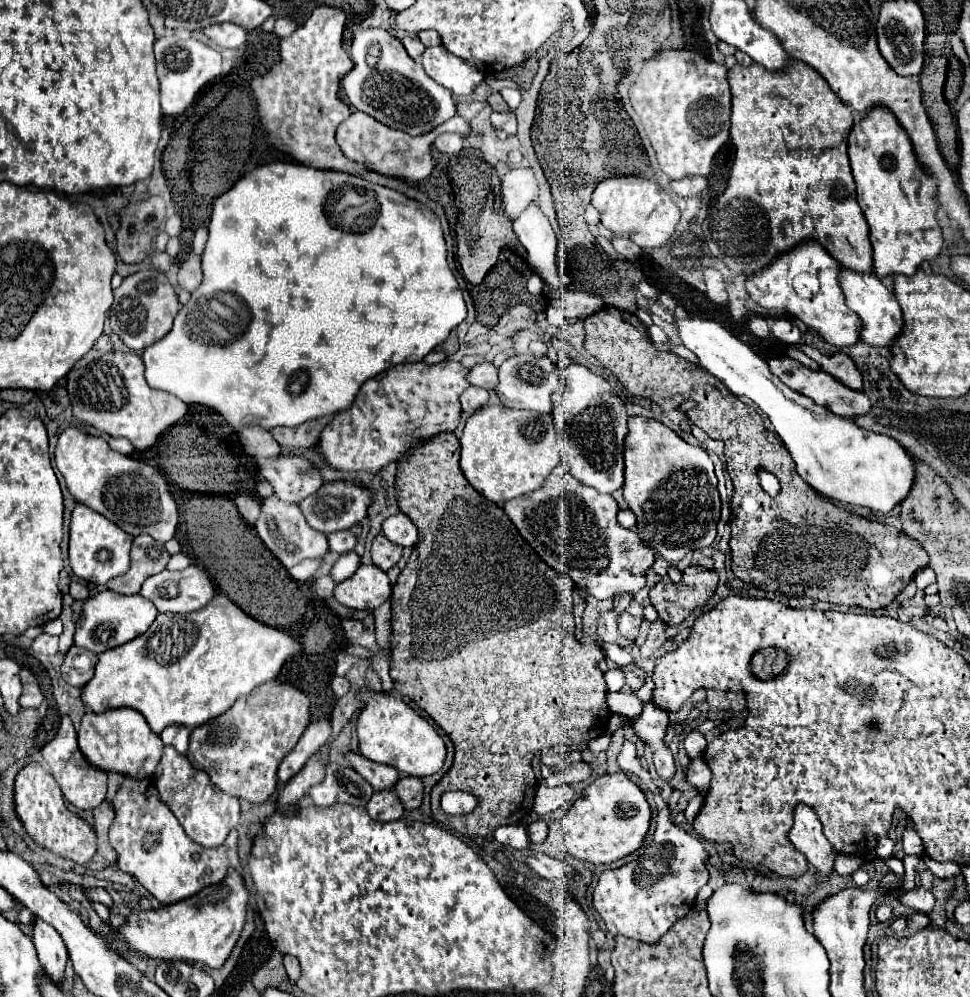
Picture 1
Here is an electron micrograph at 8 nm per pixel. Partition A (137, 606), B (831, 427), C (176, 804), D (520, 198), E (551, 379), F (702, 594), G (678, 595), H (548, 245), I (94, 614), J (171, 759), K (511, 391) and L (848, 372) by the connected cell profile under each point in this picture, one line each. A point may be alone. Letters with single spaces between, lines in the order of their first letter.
A I
B
C J
D
E K
F G
H
L

